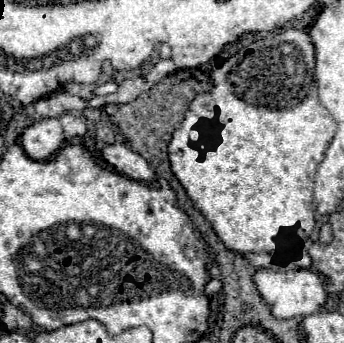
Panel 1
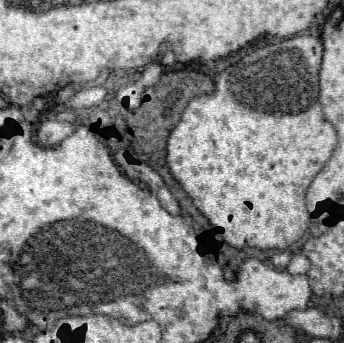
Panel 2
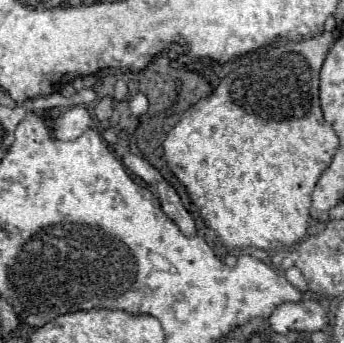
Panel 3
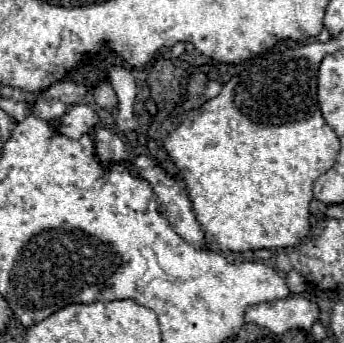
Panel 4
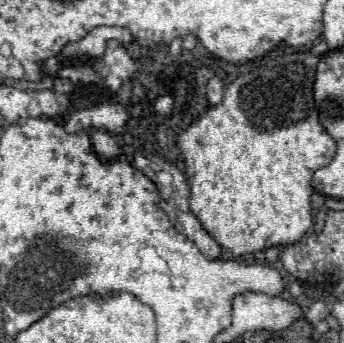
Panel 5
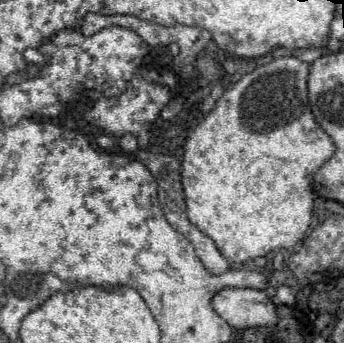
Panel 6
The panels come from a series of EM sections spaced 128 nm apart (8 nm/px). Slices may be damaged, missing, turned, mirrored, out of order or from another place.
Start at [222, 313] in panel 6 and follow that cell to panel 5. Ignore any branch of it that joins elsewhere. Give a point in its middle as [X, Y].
[251, 311]

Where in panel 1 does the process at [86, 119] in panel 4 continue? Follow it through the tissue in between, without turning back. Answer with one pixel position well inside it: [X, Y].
[42, 140]

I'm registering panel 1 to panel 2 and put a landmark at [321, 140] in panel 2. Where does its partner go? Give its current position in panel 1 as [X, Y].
[321, 139]

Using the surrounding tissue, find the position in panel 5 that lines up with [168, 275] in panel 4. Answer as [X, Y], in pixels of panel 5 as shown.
[169, 275]

